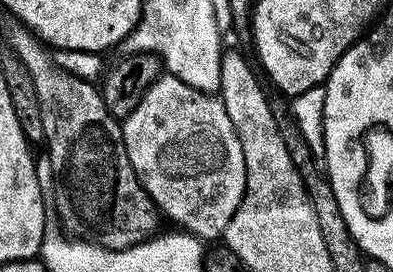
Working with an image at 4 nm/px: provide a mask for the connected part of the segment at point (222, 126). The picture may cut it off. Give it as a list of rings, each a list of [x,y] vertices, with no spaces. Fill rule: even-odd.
[[[161,75],[142,94],[135,109],[124,118],[123,125],[123,152],[129,157],[142,188],[156,208],[165,217],[167,215],[171,220],[178,221],[182,230],[198,238],[220,238],[245,195],[243,147],[220,96],[193,89],[179,78]]]

